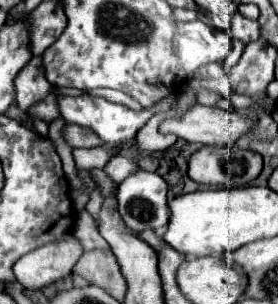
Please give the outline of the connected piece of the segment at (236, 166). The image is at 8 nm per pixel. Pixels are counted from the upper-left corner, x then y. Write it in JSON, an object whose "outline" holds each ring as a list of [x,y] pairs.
{"outline":[[[202,147],[188,159],[188,177],[204,185],[246,187],[262,171],[262,157],[240,147]]]}

